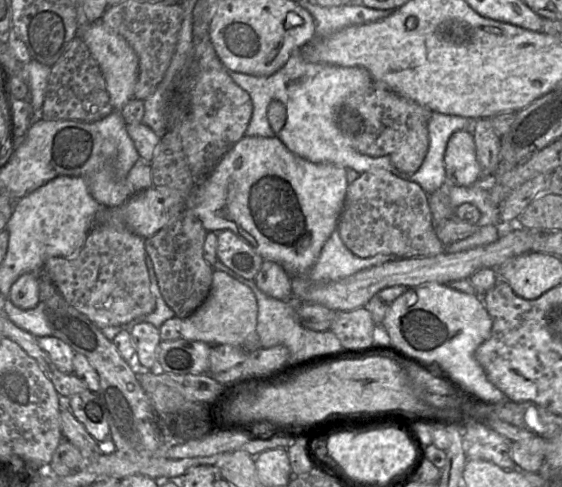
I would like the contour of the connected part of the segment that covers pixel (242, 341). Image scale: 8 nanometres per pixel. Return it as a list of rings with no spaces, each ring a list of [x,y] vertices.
[[[213,269],[207,298],[192,314],[182,319],[182,338],[210,345],[229,344],[251,353],[262,348],[256,331],[257,315],[257,301],[252,290],[230,275]]]

